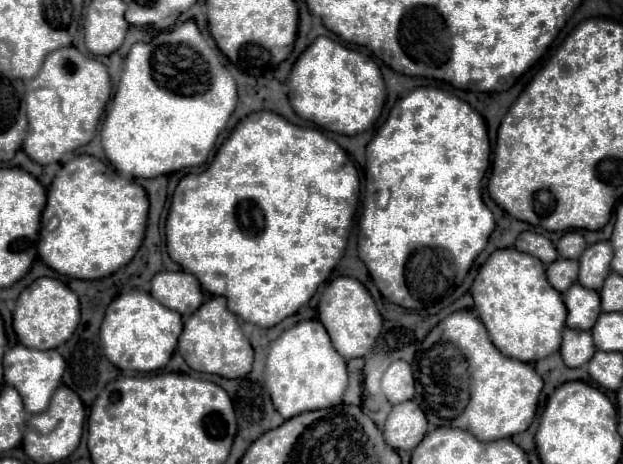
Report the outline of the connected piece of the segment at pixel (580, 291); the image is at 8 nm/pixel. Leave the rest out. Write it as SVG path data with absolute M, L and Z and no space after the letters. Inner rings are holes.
M573 284L571 290L563 294L565 306L569 310L567 326L577 330L591 330L601 314L601 298L599 292L583 288L581 284Z

